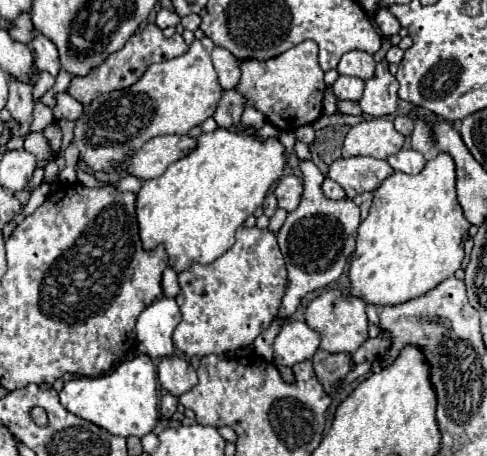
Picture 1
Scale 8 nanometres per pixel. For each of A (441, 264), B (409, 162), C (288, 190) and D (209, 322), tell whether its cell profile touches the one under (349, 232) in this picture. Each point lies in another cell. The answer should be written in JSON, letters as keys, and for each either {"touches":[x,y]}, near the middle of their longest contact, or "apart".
{"A":{"touches":[355,244]},"B":"apart","C":{"touches":[302,197]},"D":{"touches":[287,273]}}

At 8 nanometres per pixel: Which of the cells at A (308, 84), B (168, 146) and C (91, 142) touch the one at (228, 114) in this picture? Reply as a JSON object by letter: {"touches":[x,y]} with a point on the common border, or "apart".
{"A":{"touches":[243,95]},"B":"apart","C":{"touches":[218,103]}}

